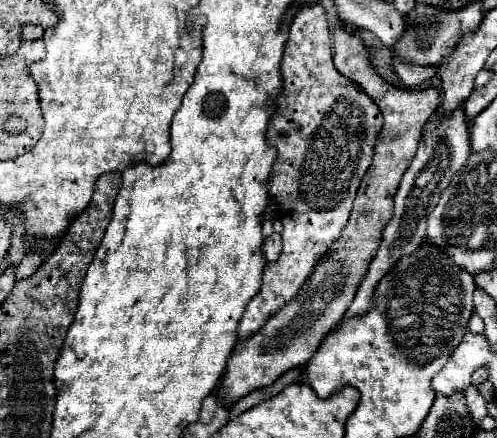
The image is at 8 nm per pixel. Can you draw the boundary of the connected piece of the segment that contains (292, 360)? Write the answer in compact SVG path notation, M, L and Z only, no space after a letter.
M343 25L333 27L333 41L335 41L333 53L335 69L343 77L359 85L361 91L365 91L383 113L383 129L375 143L373 163L361 181L349 223L341 231L341 237L319 259L307 283L303 283L303 287L295 295L293 301L299 301L301 305L281 307L281 311L271 315L269 321L255 335L237 341L229 357L227 371L217 389L217 395L221 395L221 401L225 405L237 403L251 391L259 387L269 387L269 383L275 383L285 371L305 365L319 349L321 341L329 335L329 331L337 327L339 319L345 315L349 303L353 301L353 295L357 293L357 283L361 283L361 279L365 277L369 259L373 259L377 251L381 227L385 227L385 223L393 217L393 195L397 191L401 175L413 161L423 125L437 111L437 105L441 101L437 89L405 91L383 81L369 65L369 51L365 49L363 41Z

